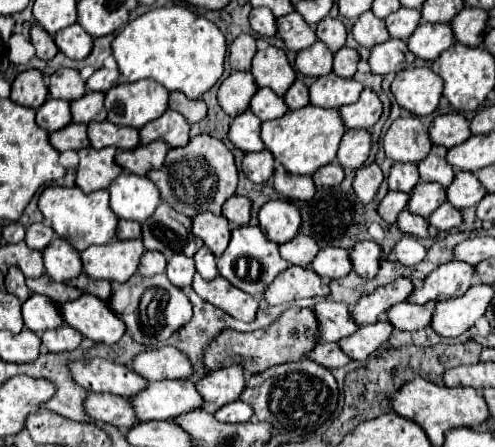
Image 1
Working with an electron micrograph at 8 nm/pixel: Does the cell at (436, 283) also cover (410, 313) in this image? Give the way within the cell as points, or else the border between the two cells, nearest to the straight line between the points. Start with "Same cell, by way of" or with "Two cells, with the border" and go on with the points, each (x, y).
Two cells, with the border (408, 301), (417, 304), (426, 304), (431, 300), (438, 301)

